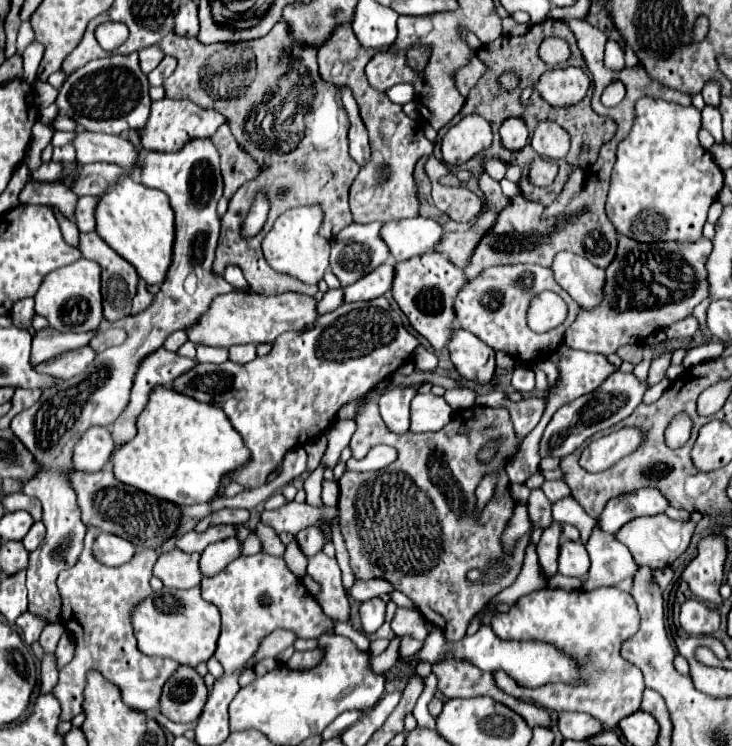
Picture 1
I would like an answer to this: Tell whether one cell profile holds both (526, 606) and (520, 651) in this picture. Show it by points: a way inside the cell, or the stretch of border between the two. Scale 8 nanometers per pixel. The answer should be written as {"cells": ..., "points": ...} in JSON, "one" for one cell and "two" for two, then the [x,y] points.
{"cells":"two","points":[[490,626],[494,634],[502,640],[533,643],[545,642],[555,646],[569,659],[574,660]]}

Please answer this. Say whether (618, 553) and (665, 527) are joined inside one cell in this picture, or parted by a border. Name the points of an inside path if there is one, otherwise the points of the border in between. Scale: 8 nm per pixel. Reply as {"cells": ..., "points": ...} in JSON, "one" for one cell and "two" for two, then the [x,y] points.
{"cells":"two","points":[[616,533],[616,538],[624,546],[628,547],[637,565]]}

